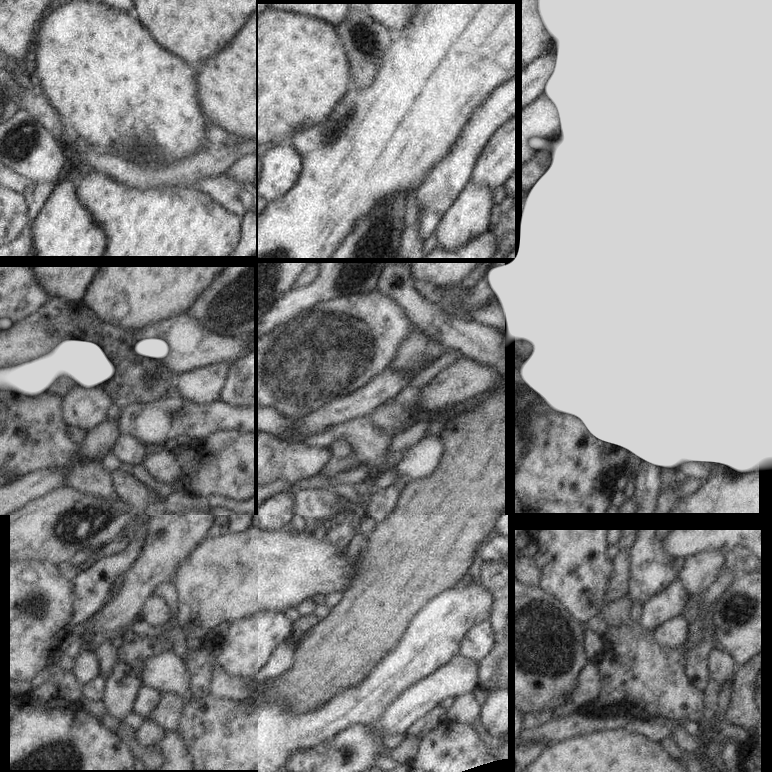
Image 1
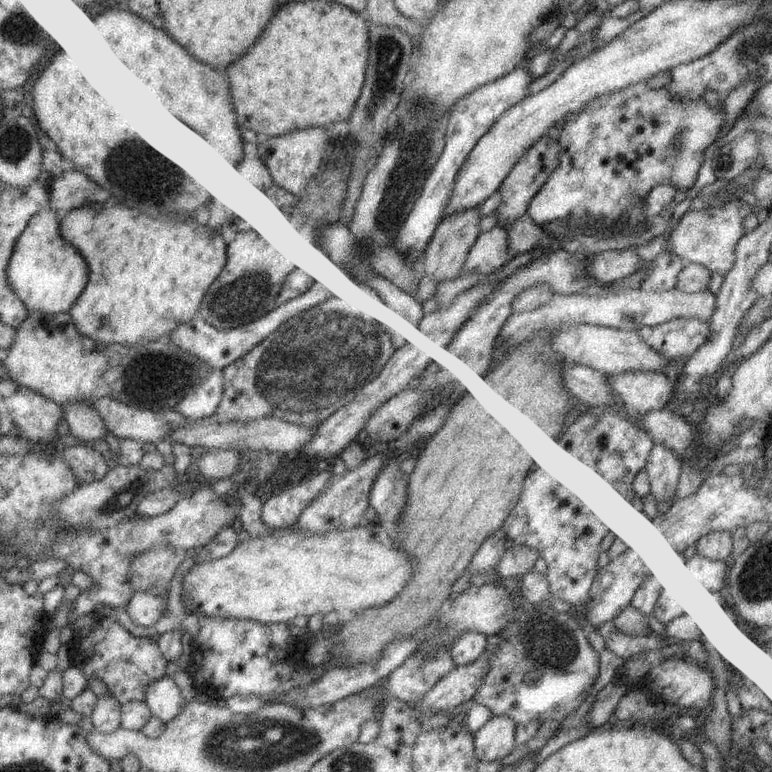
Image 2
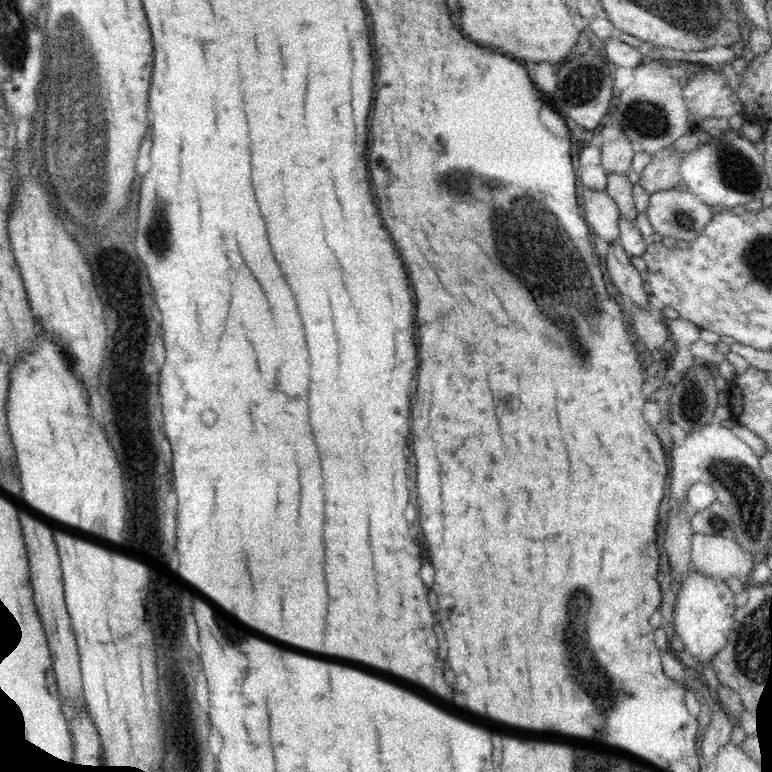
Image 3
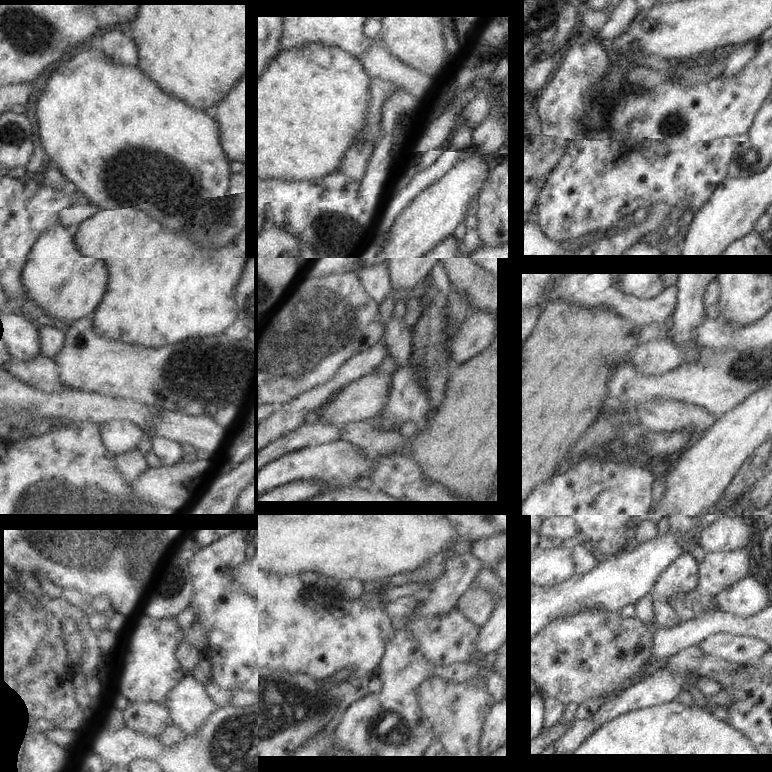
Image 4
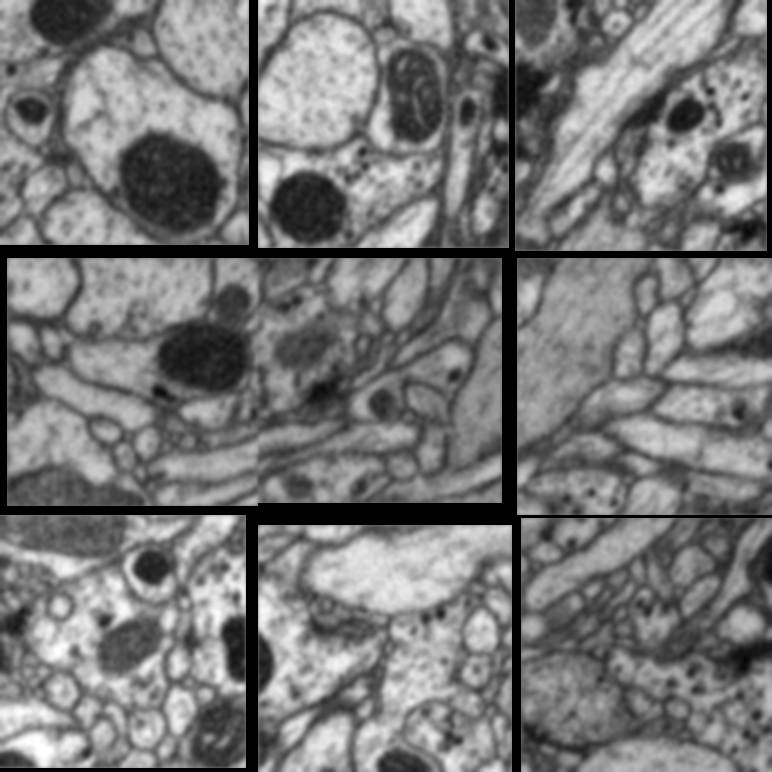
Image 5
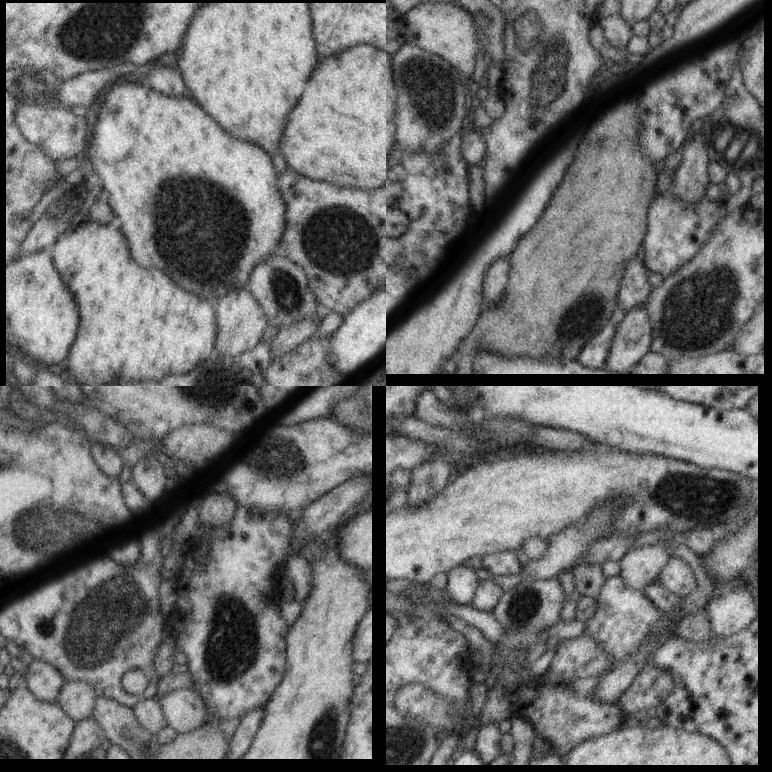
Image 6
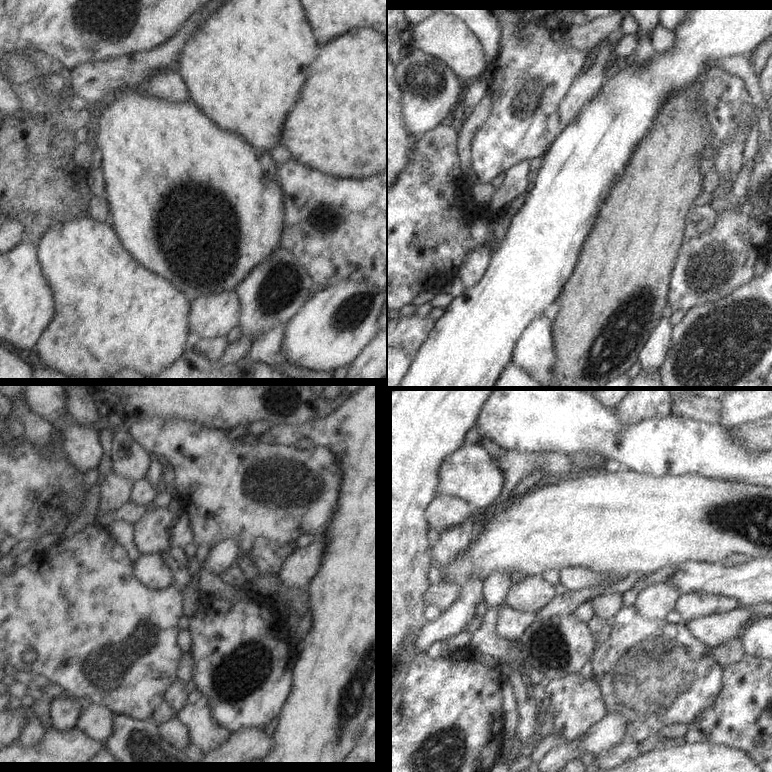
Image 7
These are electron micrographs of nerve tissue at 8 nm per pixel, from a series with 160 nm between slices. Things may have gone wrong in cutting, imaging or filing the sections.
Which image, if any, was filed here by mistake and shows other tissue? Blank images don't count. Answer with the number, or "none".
3

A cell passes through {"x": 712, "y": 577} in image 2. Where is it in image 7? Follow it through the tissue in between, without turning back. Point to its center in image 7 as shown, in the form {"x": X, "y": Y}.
{"x": 691, "y": 606}

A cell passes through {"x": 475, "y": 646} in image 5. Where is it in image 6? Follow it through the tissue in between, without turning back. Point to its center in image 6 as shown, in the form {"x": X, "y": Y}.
{"x": 462, "y": 582}

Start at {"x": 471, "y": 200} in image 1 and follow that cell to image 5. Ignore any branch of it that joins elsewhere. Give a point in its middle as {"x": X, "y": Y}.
{"x": 404, "y": 299}

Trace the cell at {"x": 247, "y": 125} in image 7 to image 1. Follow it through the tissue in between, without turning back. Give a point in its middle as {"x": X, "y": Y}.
{"x": 195, "y": 3}

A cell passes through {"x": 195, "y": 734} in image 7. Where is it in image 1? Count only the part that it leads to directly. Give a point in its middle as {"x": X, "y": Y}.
{"x": 167, "y": 673}

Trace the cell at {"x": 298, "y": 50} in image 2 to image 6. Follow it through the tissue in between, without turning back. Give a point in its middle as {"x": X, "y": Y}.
{"x": 354, "y": 133}

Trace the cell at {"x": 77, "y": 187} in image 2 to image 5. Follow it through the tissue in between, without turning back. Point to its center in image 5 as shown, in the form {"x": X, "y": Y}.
{"x": 44, "y": 188}

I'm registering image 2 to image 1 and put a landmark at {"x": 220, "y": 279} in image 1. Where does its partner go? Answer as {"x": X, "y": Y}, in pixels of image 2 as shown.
{"x": 215, "y": 279}

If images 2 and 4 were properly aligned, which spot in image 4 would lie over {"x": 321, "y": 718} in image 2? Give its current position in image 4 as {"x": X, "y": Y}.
{"x": 338, "y": 677}

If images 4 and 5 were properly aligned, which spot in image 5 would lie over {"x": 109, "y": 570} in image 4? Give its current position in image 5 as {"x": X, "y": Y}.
{"x": 61, "y": 541}

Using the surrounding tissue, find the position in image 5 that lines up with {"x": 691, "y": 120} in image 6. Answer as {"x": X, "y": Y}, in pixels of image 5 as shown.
{"x": 713, "y": 148}

